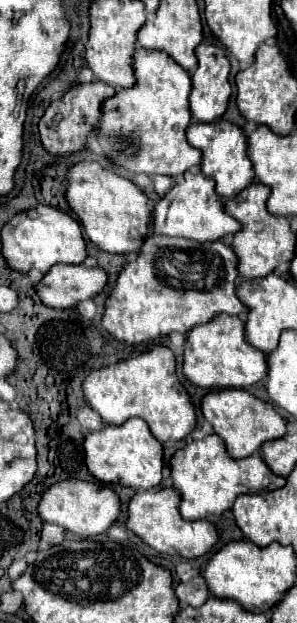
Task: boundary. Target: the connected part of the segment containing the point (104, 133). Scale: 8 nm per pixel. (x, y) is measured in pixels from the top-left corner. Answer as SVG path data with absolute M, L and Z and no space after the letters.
M137 47L135 77L137 83L133 87L119 89L105 103L101 125L93 133L93 141L111 155L111 159L105 159L105 165L109 167L145 175L183 175L189 167L201 163L201 151L191 147L185 137L191 123L191 75L165 51L147 51Z

